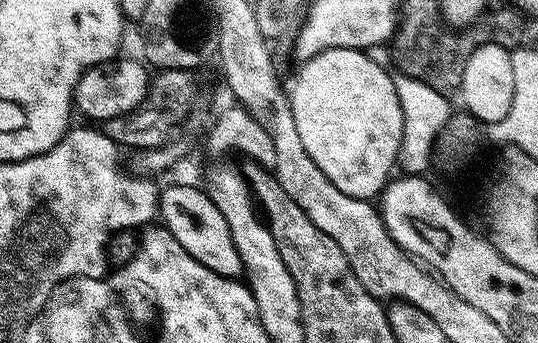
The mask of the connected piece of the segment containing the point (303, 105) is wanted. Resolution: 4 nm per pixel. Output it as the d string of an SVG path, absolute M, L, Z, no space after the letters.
M327 49L322 51L299 66L300 74L296 77L296 86L290 89L292 114L294 115L294 123L298 127L298 135L302 139L302 147L308 152L310 159L314 159L316 166L330 179L330 183L334 183L334 187L338 187L338 191L363 201L379 198L380 194L384 192L385 185L393 176L392 168L395 170L398 165L396 156L402 143L402 123L404 122L402 103L396 90L393 74L388 74L378 62L371 61L368 57L371 56L363 49Z

